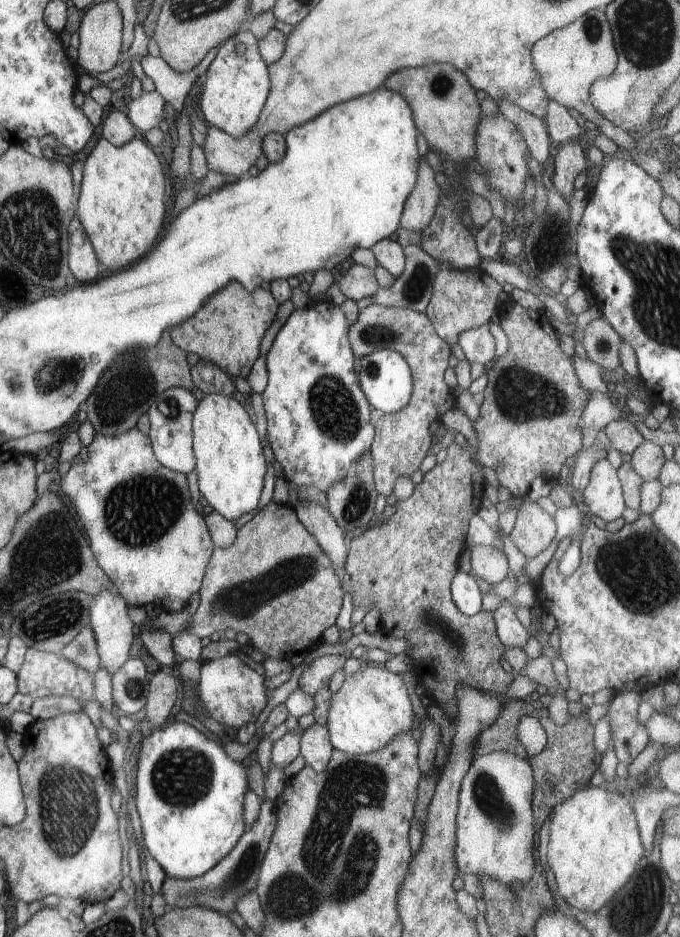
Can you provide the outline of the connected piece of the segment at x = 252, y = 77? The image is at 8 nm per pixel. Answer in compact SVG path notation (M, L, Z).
M245 29L221 42L199 84L199 108L209 125L241 138L257 120L269 91L267 68L259 57L255 38Z

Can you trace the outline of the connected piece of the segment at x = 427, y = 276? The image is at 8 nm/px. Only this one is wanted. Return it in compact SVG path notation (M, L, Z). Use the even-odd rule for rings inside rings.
M414 244L401 248L406 257L403 272L387 288L378 287L371 296L371 305L381 308L407 308L424 313L431 296L438 262Z

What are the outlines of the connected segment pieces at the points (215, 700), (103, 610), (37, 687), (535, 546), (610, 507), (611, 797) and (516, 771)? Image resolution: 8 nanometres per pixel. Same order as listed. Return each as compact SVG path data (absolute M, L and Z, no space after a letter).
M234 654L203 661L200 664L196 696L199 698L199 702L203 704L205 712L214 722L226 729L236 731L248 722L253 723L257 720L259 712L263 710L268 699L264 676L251 670Z
M105 589L92 596L89 607L90 624L95 640L97 652L100 658L99 668L106 670L108 674L113 674L125 660L128 660L129 647L133 642L133 634L136 632L135 626L127 615L128 605L114 589Z
M27 649L24 652L23 664L16 672L16 687L21 694L27 694L31 699L48 696L71 697L80 700L91 700L93 695L93 673L74 665L69 659L58 653Z
M523 497L508 536L515 548L529 560L543 552L553 540L555 524L552 515L535 501Z
M599 459L591 467L587 486L577 499L585 504L589 516L599 517L605 522L621 516L625 508L621 483L607 459Z
M587 784L583 789L562 793L551 813L547 863L555 879L557 895L574 911L595 912L629 880L637 864L645 859L632 808L612 786L599 788Z
M506 752L475 754L460 783L455 814L456 868L460 874L485 874L495 878L501 884L521 882L525 884L533 874L533 816L531 812L531 794L533 776L531 766L525 758Z

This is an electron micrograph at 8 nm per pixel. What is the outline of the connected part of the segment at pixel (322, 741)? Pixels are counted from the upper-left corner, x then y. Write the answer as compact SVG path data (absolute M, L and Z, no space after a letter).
M314 723L302 730L299 736L299 756L314 772L319 773L325 770L333 750L325 726Z

